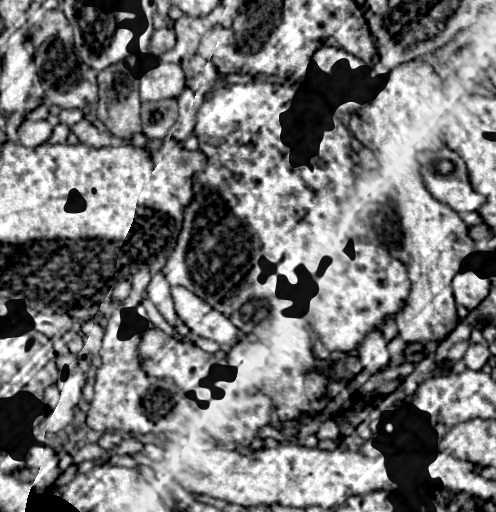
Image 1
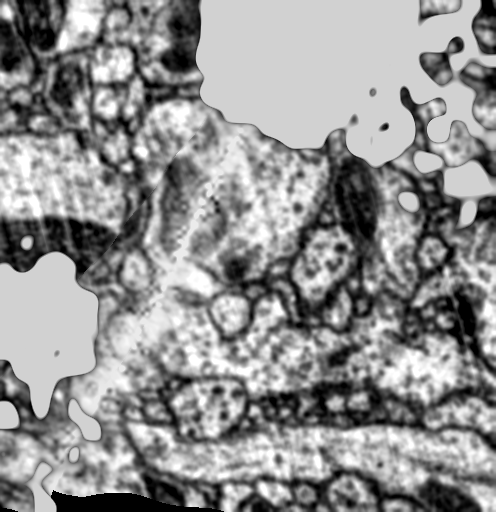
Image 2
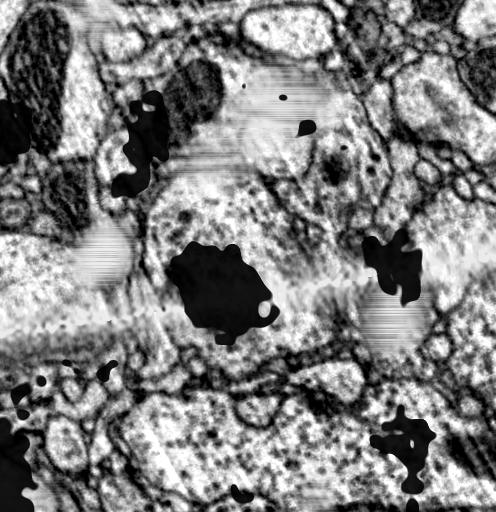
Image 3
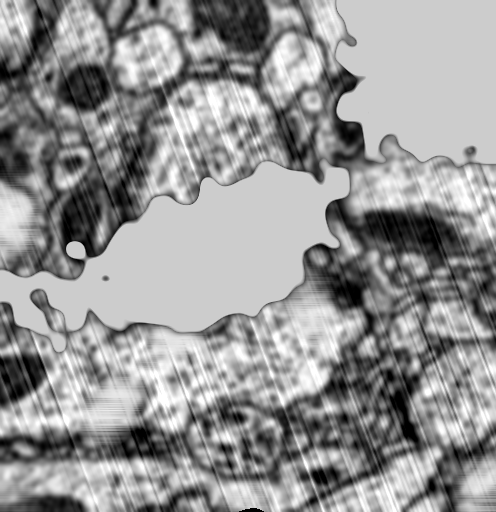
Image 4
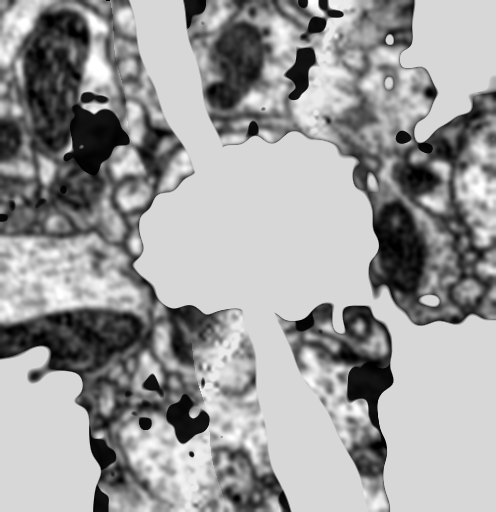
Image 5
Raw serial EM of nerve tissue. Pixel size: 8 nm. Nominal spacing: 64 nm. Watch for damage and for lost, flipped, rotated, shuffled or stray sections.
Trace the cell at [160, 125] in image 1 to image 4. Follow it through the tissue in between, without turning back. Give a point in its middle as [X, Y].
[311, 102]

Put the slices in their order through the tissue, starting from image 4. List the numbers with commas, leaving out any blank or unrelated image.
4, 3, 5, 2, 1

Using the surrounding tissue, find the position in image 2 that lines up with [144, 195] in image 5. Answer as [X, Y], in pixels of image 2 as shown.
[115, 110]

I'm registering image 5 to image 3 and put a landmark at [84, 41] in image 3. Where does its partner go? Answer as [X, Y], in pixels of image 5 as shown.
[100, 46]

